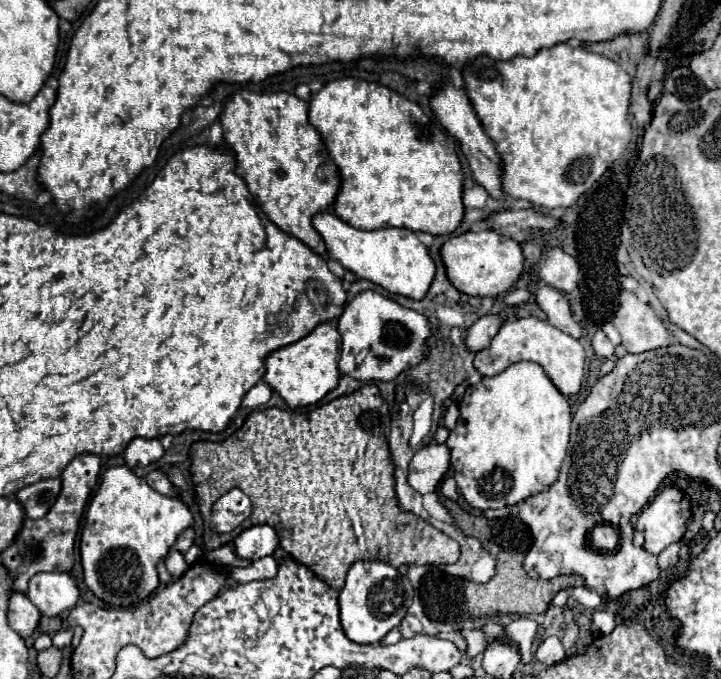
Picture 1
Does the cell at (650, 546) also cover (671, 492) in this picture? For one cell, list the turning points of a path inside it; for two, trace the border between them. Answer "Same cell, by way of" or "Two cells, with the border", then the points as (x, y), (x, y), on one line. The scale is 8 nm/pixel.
Same cell, by way of (656, 524)

